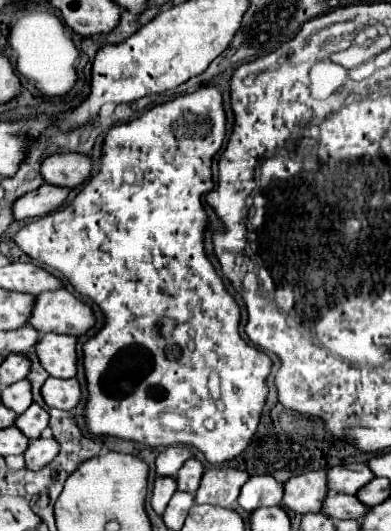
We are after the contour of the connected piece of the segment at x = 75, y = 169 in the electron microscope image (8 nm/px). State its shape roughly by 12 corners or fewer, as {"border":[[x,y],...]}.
{"border":[[56,153],[42,161],[48,185],[76,187],[92,165],[80,153]]}

